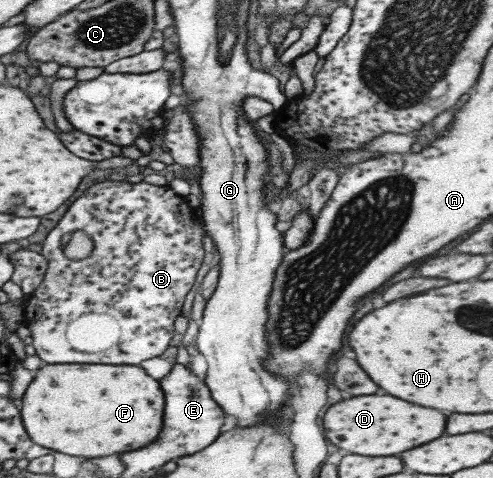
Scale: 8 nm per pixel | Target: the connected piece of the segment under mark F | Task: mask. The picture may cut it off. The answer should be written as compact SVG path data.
M46 364L45 366L46 368L38 369L38 374L34 376L34 380L29 384L28 390L26 390L20 402L20 410L23 413L25 427L32 440L36 441L36 444L40 444L44 448L52 448L55 452L78 456L86 461L90 461L92 458L124 454L124 452L132 452L132 450L150 446L162 434L164 414L166 414L164 408L167 406L164 389L160 386L161 381L150 376L141 366L136 366L136 368L116 368L112 364Z

